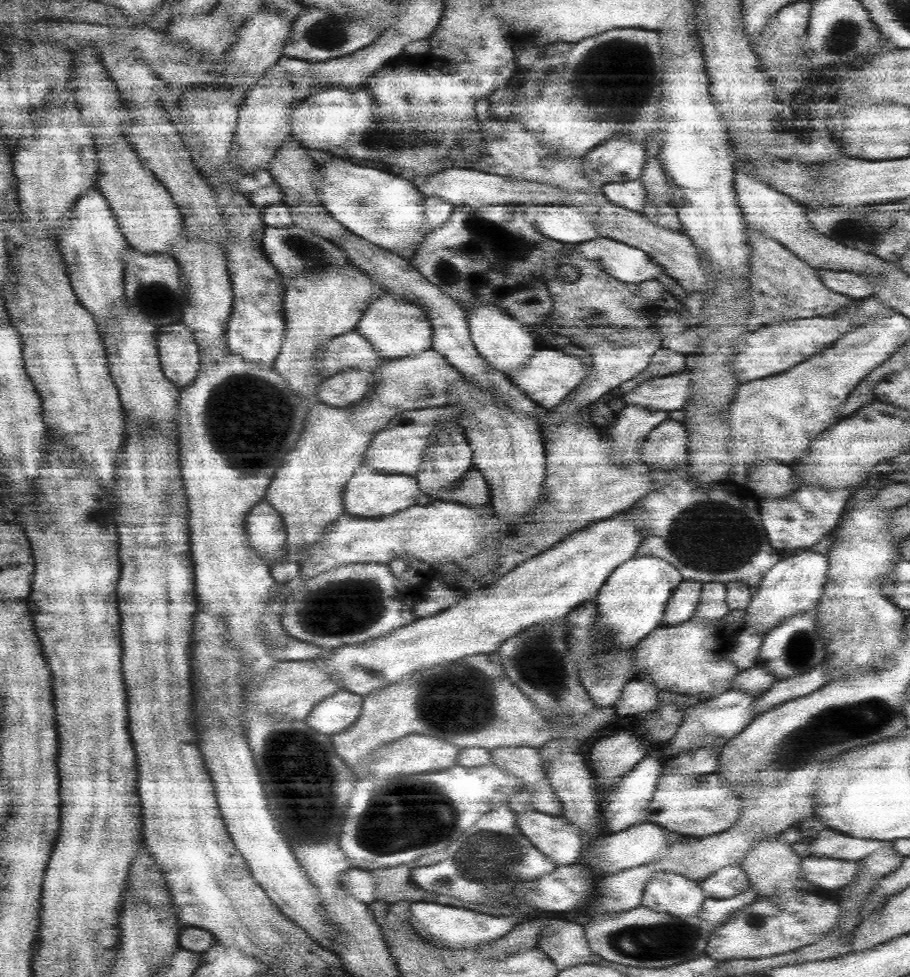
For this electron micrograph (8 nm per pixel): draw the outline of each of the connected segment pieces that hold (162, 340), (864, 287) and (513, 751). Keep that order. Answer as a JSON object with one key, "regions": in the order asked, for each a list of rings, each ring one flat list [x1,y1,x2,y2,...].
{"regions":[[[182,321,160,328,158,358,163,376,182,389,199,373,200,348]],[[818,269,817,275,828,288,852,298,872,296,872,284,867,276,860,276,850,270]],[[510,746,492,750,492,763,526,782,532,790,535,783,546,778,540,752,536,747]]]}

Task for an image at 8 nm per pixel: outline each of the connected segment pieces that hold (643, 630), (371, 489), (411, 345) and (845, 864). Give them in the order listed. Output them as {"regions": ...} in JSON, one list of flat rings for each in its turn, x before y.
{"regions":[[[634,556,620,566,617,566,597,592,598,598,594,599,594,603,598,604,596,626,604,634,604,636,598,636,600,642,610,642,616,648,634,647,634,644,638,644,654,629,663,626,661,620,665,606,675,588,684,580,685,578,682,578,682,573,675,566,672,566,672,563,663,558,656,558,656,556]],[[363,464,362,468,351,477,352,480,345,486,343,500,346,514,352,514,352,516,376,518,376,516,394,514,394,512,400,512,400,510,406,510,406,508,414,506,416,496,421,493,415,475,382,474]],[[384,296,369,305,357,322,355,330,372,344,375,351,386,360,418,354,432,348,432,328,422,307,399,296]],[[803,857,801,870,805,879,820,888,847,886,858,874,859,862,834,858]]]}

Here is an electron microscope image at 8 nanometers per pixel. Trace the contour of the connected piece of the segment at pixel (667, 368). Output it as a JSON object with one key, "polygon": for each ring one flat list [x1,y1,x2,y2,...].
{"polygon":[[660,348,658,350,660,352,654,353,650,364,642,372,639,372,632,382,624,381,619,384,622,392,630,392,634,386,638,386,647,380,685,371,686,355,673,352,670,349]]}

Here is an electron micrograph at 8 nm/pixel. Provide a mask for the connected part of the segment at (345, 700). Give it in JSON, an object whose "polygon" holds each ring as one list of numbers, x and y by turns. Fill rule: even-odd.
{"polygon":[[340,690,313,706,306,720,308,726,322,734,336,734,346,730,361,716,364,697,352,694,348,690]]}

